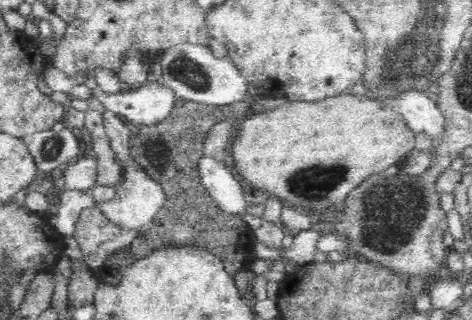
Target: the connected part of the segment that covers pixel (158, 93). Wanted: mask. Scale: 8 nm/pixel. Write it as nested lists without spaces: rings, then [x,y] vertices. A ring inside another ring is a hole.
[[[161,81],[145,82],[125,92],[105,94],[99,85],[92,89],[93,95],[115,115],[136,125],[153,125],[171,115],[177,101],[171,87]]]

